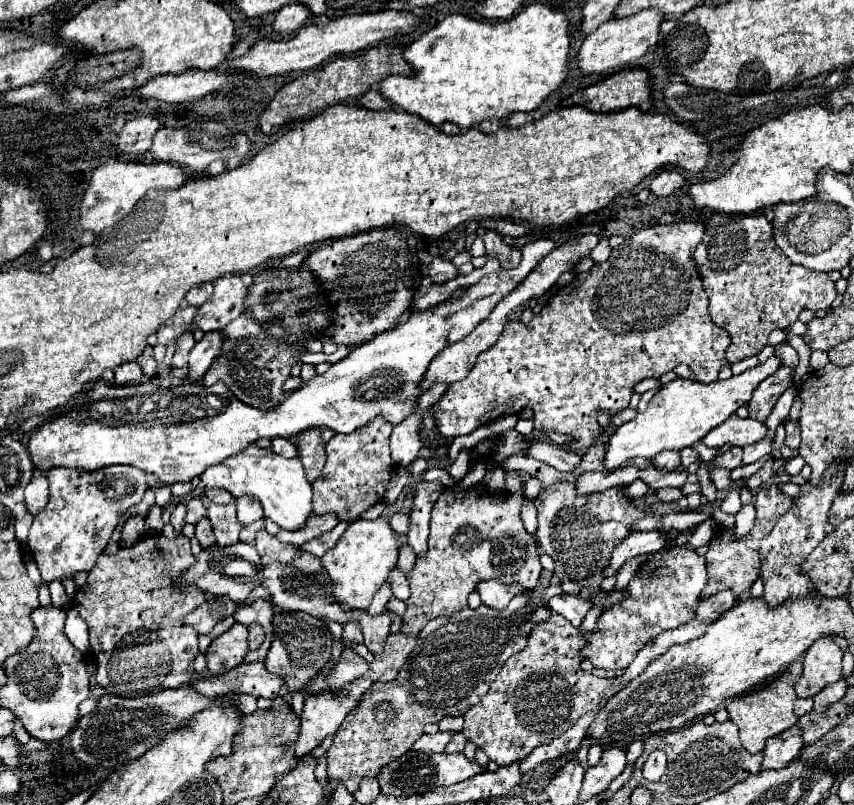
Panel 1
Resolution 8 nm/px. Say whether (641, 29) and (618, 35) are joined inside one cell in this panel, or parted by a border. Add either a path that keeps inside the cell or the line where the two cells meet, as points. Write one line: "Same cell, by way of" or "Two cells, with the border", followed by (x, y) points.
Same cell, by way of (630, 35)

